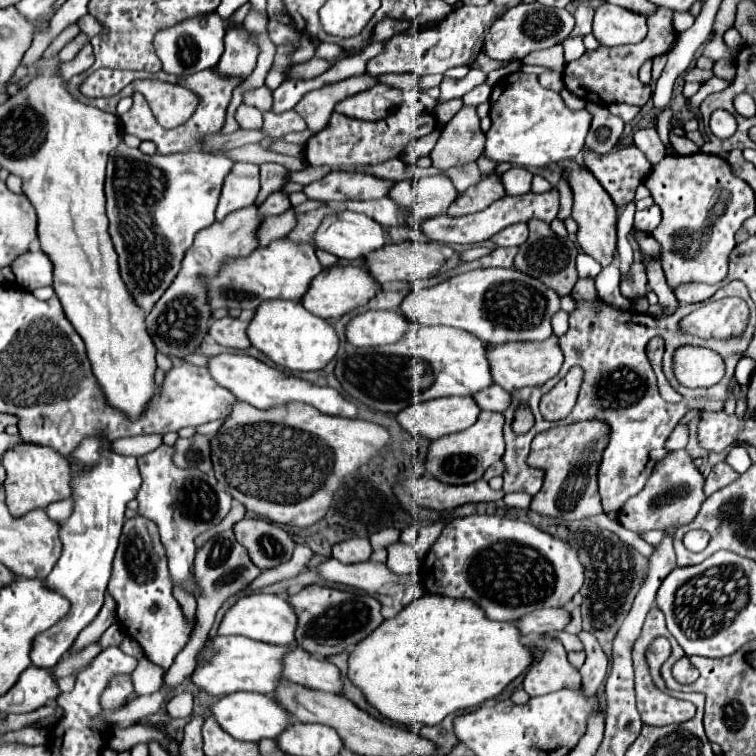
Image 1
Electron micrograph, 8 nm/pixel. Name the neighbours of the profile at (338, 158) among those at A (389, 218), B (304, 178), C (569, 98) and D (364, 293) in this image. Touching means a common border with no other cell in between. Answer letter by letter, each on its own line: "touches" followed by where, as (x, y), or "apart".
A: apart
B: touches (321, 165)
C: apart
D: apart

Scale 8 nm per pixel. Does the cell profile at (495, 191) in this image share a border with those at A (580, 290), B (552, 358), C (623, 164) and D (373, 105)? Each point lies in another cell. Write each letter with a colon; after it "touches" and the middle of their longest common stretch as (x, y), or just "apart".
A: apart
B: apart
C: apart
D: apart

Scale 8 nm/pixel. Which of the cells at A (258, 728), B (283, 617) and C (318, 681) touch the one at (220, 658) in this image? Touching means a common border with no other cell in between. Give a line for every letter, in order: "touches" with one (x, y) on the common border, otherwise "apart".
A: touches (246, 691)
B: touches (254, 639)
C: touches (281, 662)

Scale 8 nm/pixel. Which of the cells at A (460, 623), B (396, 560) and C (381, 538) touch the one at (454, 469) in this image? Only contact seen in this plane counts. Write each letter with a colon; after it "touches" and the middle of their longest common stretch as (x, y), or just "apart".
A: apart
B: apart
C: apart

